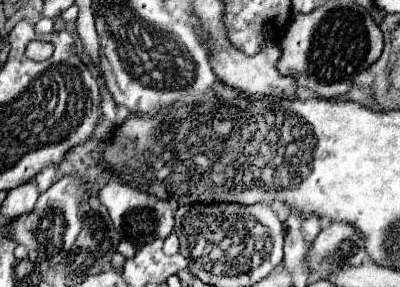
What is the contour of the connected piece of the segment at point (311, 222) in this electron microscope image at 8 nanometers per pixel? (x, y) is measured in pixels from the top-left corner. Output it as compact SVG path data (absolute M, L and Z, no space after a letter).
M309 216L301 224L301 232L303 232L305 242L313 242L315 236L319 234L319 230L321 230L321 218L317 218L317 216Z

